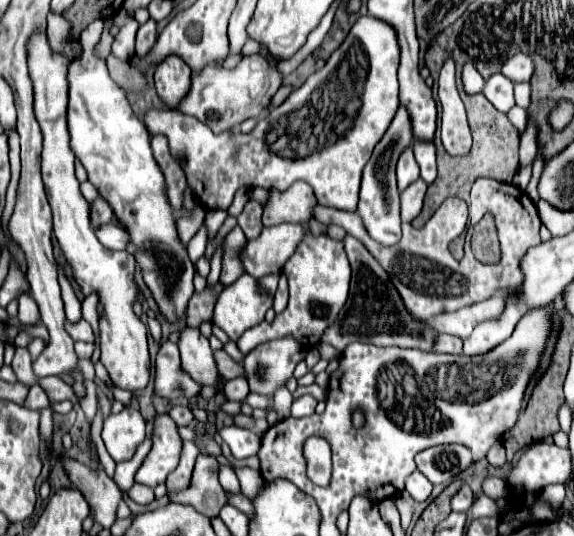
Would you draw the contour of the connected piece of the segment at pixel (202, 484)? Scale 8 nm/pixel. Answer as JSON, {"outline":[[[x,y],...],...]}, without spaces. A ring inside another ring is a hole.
{"outline":[[[198,455],[192,483],[180,493],[168,493],[172,503],[192,505],[206,517],[216,517],[228,503],[226,491],[218,483],[218,459],[212,455]]]}

